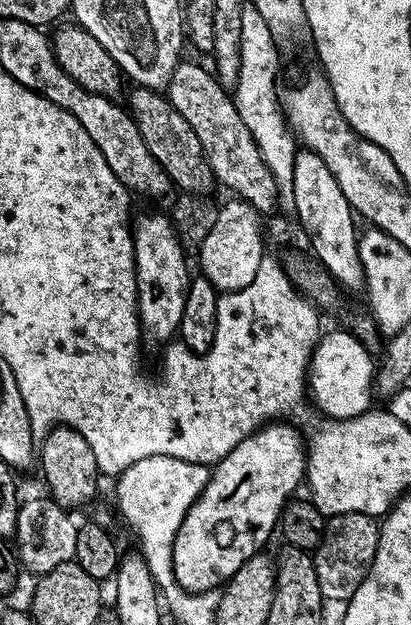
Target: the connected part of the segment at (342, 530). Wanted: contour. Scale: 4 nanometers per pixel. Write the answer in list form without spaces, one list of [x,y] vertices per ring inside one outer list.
[[[352,512],[328,517],[325,533],[312,553],[319,590],[326,601],[347,602],[359,590],[359,582],[369,572],[379,542],[379,524],[374,517]]]

